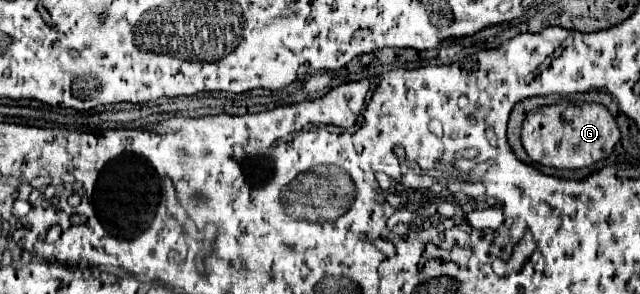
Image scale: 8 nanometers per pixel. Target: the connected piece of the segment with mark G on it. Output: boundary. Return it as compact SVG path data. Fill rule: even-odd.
M582 102L578 106L572 104L554 104L554 106L538 106L532 112L526 114L524 124L522 124L522 146L526 154L542 166L552 166L552 168L584 168L590 166L598 160L604 160L612 154L616 142L620 140L620 130L616 126L614 116L610 110L602 104L596 102Z

